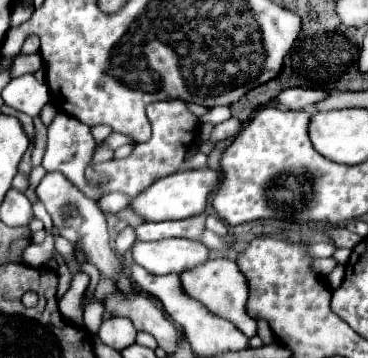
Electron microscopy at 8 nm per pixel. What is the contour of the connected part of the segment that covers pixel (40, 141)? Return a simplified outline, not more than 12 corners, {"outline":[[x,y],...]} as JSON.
{"outline":[[41,119],[35,123],[35,143],[31,165],[41,165],[47,147],[47,127]]}

